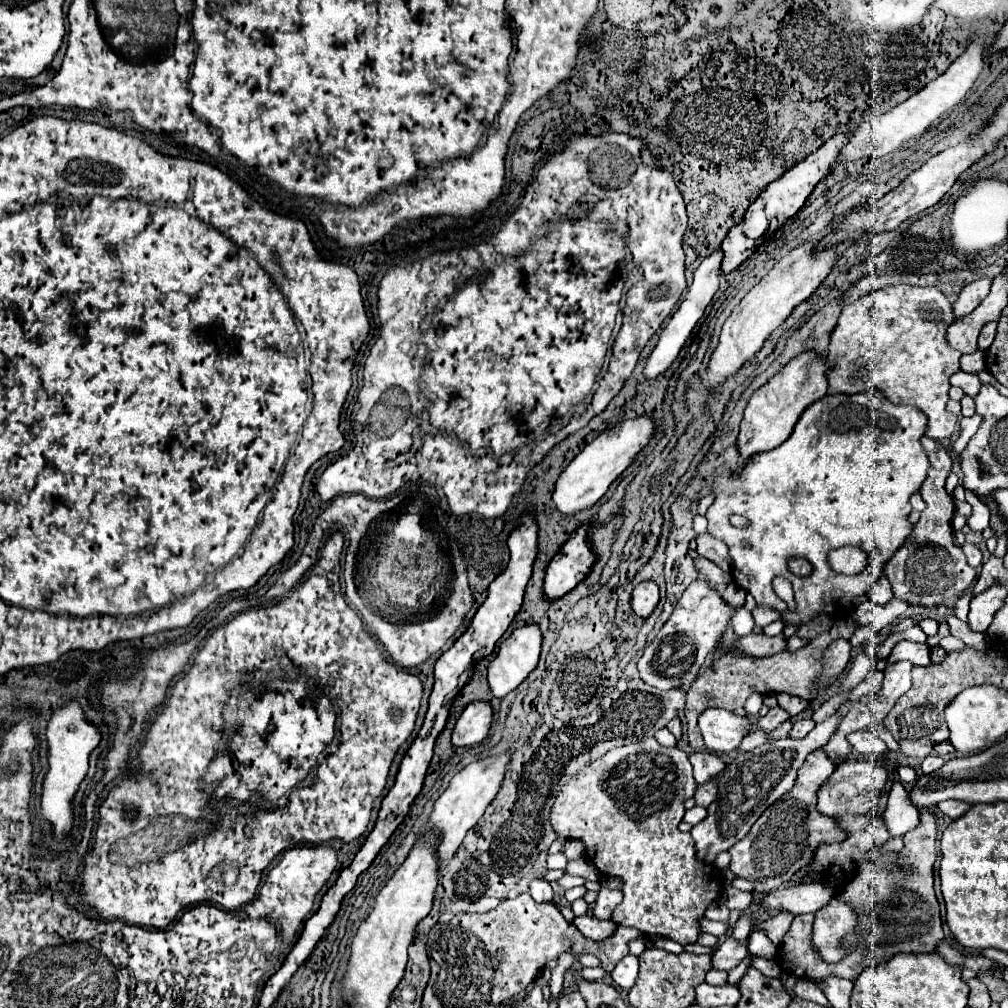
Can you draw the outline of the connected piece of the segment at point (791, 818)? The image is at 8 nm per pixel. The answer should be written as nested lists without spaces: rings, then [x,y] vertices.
[[[821,748],[809,752],[803,766],[797,772],[795,786],[787,794],[783,794],[777,802],[773,802],[759,816],[749,834],[729,850],[731,854],[729,868],[735,872],[735,876],[755,882],[757,894],[773,892],[783,882],[789,882],[799,870],[809,866],[819,846],[843,842],[847,838],[845,830],[839,828],[835,818],[829,818],[817,810],[817,790],[833,772],[835,764]]]

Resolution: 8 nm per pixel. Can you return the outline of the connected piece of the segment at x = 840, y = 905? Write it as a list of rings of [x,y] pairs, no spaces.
[[[837,898],[815,914],[813,944],[825,962],[839,962],[845,956],[845,950],[839,950],[839,942],[855,928],[855,924],[857,916],[853,914],[853,908]]]

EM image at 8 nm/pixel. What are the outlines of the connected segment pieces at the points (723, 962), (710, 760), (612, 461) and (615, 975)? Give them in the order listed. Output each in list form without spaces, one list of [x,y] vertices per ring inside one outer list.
[[[725,938],[725,942],[713,952],[713,968],[719,968],[719,970],[731,970],[735,968],[745,956],[747,956],[747,940],[739,942],[735,938]]]
[[[693,752],[689,760],[693,764],[693,776],[697,784],[711,782],[725,768],[725,762],[711,752]]]
[[[637,416],[631,420],[623,420],[611,430],[605,430],[603,434],[599,434],[561,472],[553,492],[553,502],[557,504],[557,508],[563,514],[575,514],[579,510],[591,508],[609,490],[609,486],[633,464],[637,454],[645,450],[653,434],[655,434],[655,422],[651,416]]]
[[[625,956],[621,962],[617,962],[617,966],[611,972],[611,980],[621,988],[621,990],[629,990],[633,986],[633,982],[637,980],[637,970],[639,970],[639,962],[637,956]]]

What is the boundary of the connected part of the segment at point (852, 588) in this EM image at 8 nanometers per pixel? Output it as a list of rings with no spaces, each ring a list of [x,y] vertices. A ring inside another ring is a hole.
[[[879,390],[859,394],[829,394],[801,414],[793,434],[781,446],[769,452],[753,454],[741,470],[715,476],[711,484],[715,500],[705,516],[709,520],[709,534],[729,546],[729,556],[733,558],[733,582],[749,592],[757,604],[767,604],[783,612],[783,620],[787,624],[805,624],[817,614],[847,614],[853,608],[851,600],[857,594],[865,594],[873,586],[873,582],[881,576],[885,562],[905,544],[913,530],[911,522],[907,520],[911,512],[909,496],[921,488],[929,470],[929,460],[921,446],[921,436],[925,430],[927,416],[919,408],[893,404]],[[731,514],[743,516],[749,526],[733,526],[729,520]],[[743,542],[749,542],[751,548],[743,548]],[[845,544],[853,544],[869,554],[869,564],[857,576],[835,574],[827,564],[829,550]],[[791,556],[811,560],[811,576],[793,576],[787,570],[787,560]],[[775,576],[783,576],[793,584],[797,602],[793,612],[787,612],[787,604],[773,592],[771,580]]]

